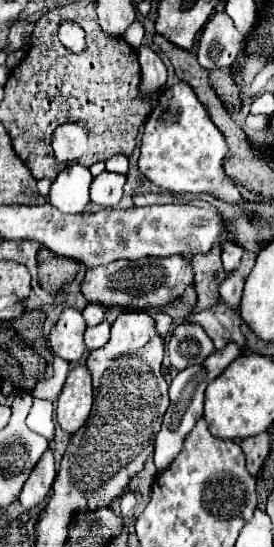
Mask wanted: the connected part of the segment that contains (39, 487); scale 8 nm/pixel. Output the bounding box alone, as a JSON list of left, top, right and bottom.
[19,450,55,510]

